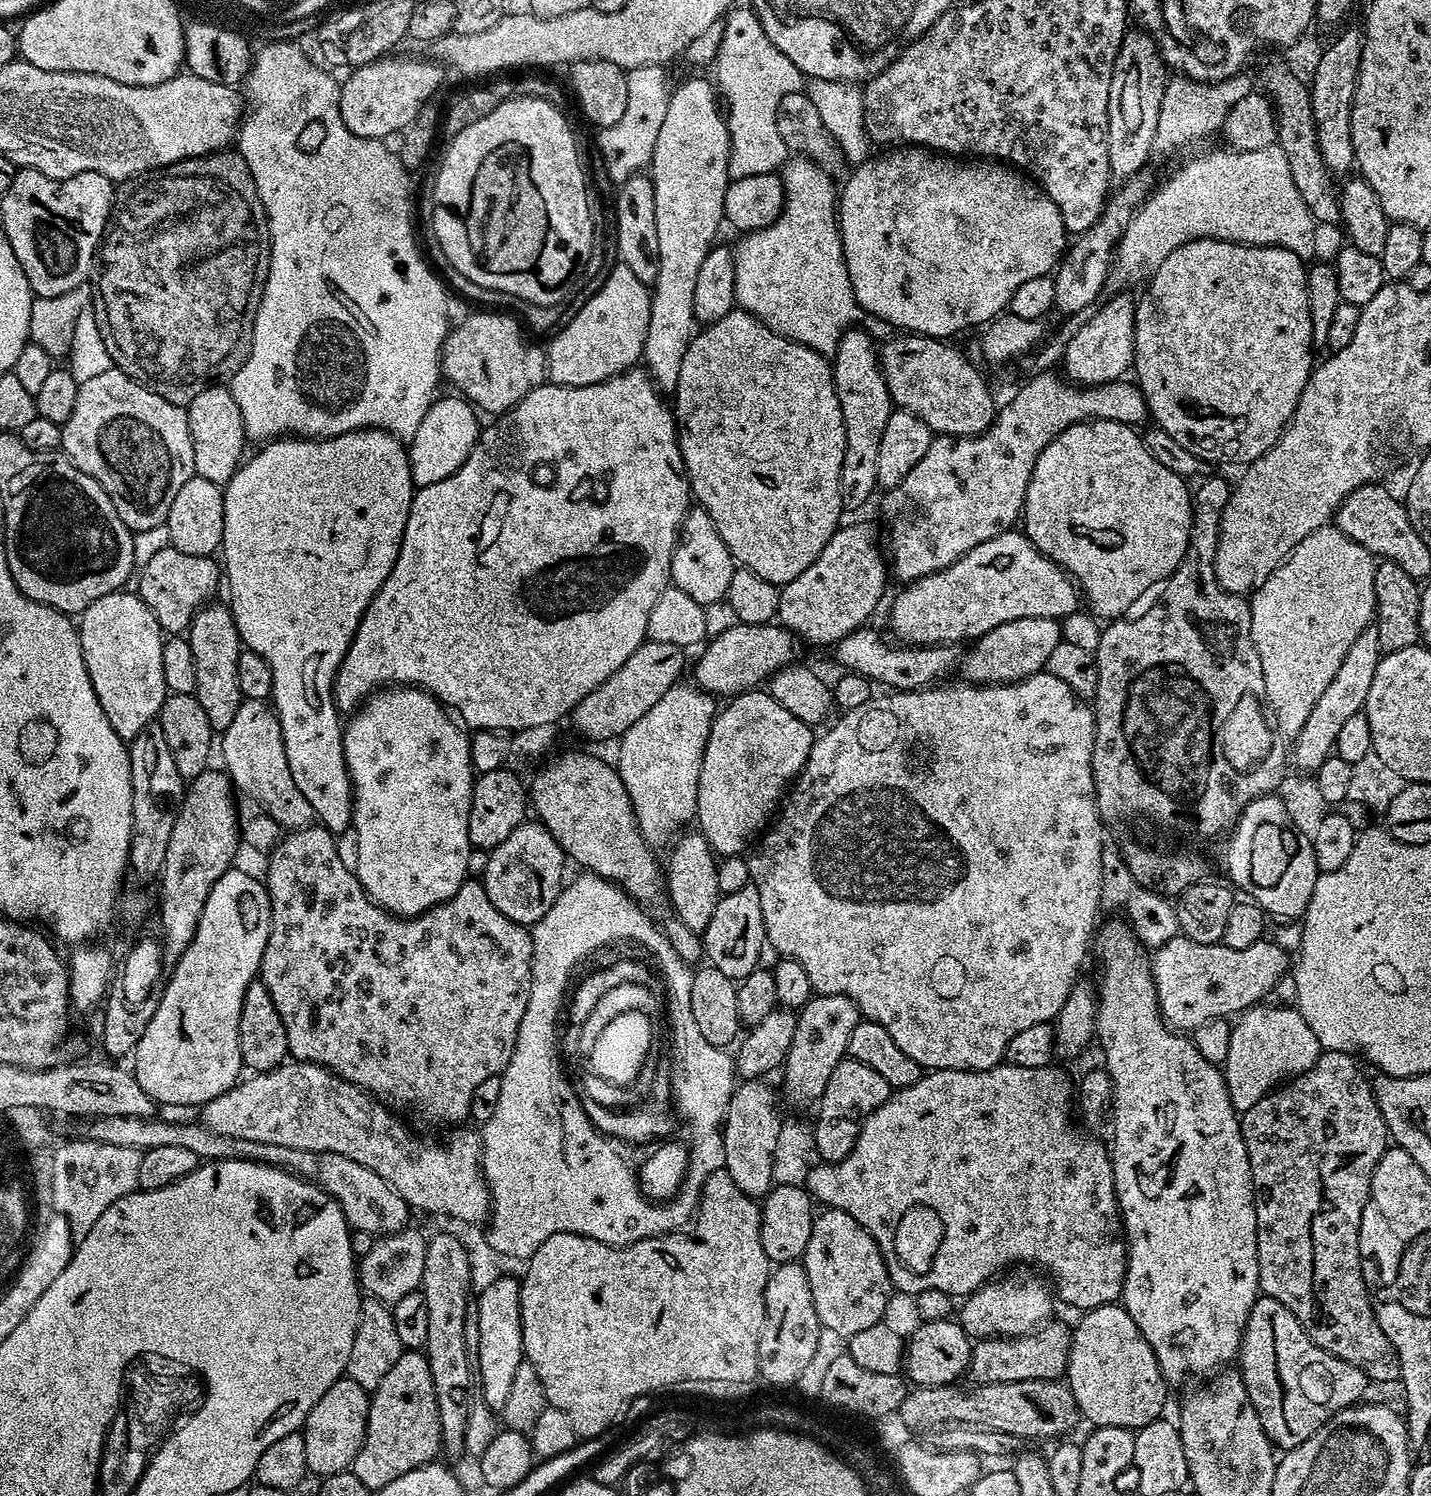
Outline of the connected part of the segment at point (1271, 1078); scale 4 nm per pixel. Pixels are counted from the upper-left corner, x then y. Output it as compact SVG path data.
M1264 1007L1249 1008L1232 1024L1230 1050L1222 1065L1230 1102L1240 1114L1250 1110L1254 1102L1261 1100L1273 1088L1310 1070L1322 1051L1318 1038L1314 1038L1314 1030L1306 1026L1306 1018L1302 1018L1295 1007Z

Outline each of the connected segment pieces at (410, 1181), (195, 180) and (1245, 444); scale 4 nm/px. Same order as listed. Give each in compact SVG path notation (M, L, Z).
M285 1062L279 1068L269 1072L257 1072L249 1075L249 1080L237 1083L235 1088L229 1092L223 1092L218 1098L206 1102L200 1109L198 1116L199 1123L218 1134L229 1135L246 1142L262 1142L263 1144L273 1144L274 1146L294 1146L298 1150L314 1150L315 1152L333 1152L342 1154L342 1158L351 1158L353 1162L358 1162L358 1166L366 1166L366 1170L374 1170L374 1174L381 1176L385 1182L394 1189L404 1201L413 1209L421 1208L424 1212L441 1212L444 1216L453 1216L456 1220L461 1220L464 1224L483 1225L490 1216L490 1197L488 1194L488 1183L484 1180L484 1169L482 1167L482 1136L479 1131L471 1132L468 1126L460 1126L456 1133L449 1138L445 1144L419 1144L412 1136L404 1133L404 1128L400 1125L399 1115L393 1114L385 1105L381 1104L376 1097L364 1091L349 1080L341 1080L335 1072L328 1068L323 1068L320 1064L305 1064L303 1062Z
M221 150L212 152L208 156L195 156L189 160L183 160L177 164L171 164L165 168L156 168L153 172L144 172L141 176L134 176L131 180L123 181L115 189L112 198L112 214L108 221L108 226L104 230L104 238L100 242L98 249L98 272L100 268L100 277L94 280L94 311L98 324L98 330L101 331L103 342L106 344L106 350L112 359L113 365L119 368L121 372L126 373L132 380L137 380L142 386L146 386L154 394L158 394L162 398L166 398L170 402L181 406L187 406L193 398L198 394L202 394L202 390L219 385L221 382L231 381L232 376L246 362L246 358L250 354L250 346L252 345L252 335L254 334L254 318L256 311L260 305L260 299L264 293L264 287L268 281L268 271L270 270L270 250L272 249L272 235L268 229L268 215L264 209L262 198L258 198L258 190L254 186L254 174L250 174L250 166L246 166L246 158L240 156L236 150Z
M1191 240L1175 248L1162 262L1162 266L1158 266L1158 270L1152 273L1147 284L1148 289L1145 290L1144 297L1139 297L1136 306L1134 380L1148 404L1151 419L1156 419L1155 423L1162 431L1202 460L1212 464L1251 464L1276 445L1298 406L1298 398L1308 377L1312 375L1314 345L1308 305L1308 268L1305 261L1298 254L1278 246L1235 244L1229 240Z

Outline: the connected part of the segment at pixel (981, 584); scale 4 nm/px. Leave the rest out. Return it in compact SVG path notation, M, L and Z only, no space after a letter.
M1009 530L990 538L990 542L982 542L982 546L974 546L958 562L930 574L926 578L911 581L896 596L892 604L892 613L888 616L888 624L892 627L891 635L897 641L908 646L926 644L959 645L959 640L971 642L982 634L994 630L994 626L1002 626L1006 622L1014 622L1018 618L1050 618L1063 621L1065 616L1074 614L1082 604L1082 596L1071 576L1058 567L1049 556L1044 556L1028 541L1028 537L1020 530Z

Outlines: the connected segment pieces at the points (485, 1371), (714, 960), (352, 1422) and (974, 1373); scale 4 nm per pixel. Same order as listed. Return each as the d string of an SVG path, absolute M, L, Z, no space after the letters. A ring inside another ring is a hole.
M492 1280L480 1292L480 1363L478 1392L493 1410L503 1409L504 1399L510 1395L510 1382L522 1363L520 1343L520 1280Z
M749 883L742 890L723 893L718 902L718 907L714 910L714 918L710 918L710 926L702 933L703 955L707 963L713 968L722 970L726 978L737 982L744 979L746 974L750 974L758 966L760 955L766 949L766 937L764 935L764 919L762 918L762 898L758 898L758 890L755 884Z
M347 1378L336 1380L334 1386L330 1386L330 1390L326 1390L326 1394L322 1394L322 1398L318 1398L318 1402L314 1402L314 1410L310 1410L302 1429L304 1445L306 1446L306 1466L313 1477L315 1475L316 1478L333 1476L351 1469L358 1450L362 1450L362 1442L368 1425L369 1403L369 1389L358 1386L358 1382Z
M1045 1322L1040 1325L1034 1332L1025 1332L1022 1336L993 1336L991 1338L980 1338L972 1345L972 1357L968 1363L967 1375L972 1376L971 1383L978 1384L997 1384L1000 1380L1002 1382L1010 1382L1011 1380L1060 1380L1061 1377L1067 1373L1068 1370L1068 1355L1072 1353L1072 1333L1073 1329L1068 1328L1064 1324L1052 1324L1053 1322Z

